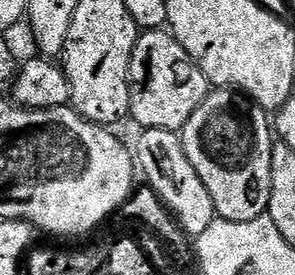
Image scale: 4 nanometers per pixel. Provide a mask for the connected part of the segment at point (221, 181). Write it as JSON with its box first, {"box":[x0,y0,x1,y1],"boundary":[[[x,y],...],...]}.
{"box":[179,87,274,221],"boundary":[[[216,87],[209,92],[207,99],[198,107],[198,111],[190,115],[190,119],[179,134],[179,139],[186,151],[186,159],[190,159],[190,167],[198,171],[198,179],[206,183],[206,191],[210,191],[210,199],[214,199],[217,218],[225,221],[249,221],[267,214],[272,190],[274,144],[274,129],[270,124],[269,110],[263,109],[243,93]]]}

